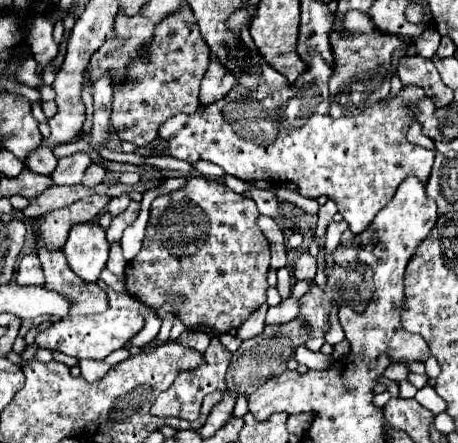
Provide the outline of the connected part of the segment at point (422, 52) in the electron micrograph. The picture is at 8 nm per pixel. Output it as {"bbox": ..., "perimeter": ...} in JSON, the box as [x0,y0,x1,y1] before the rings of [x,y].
{"bbox":[415,26,441,58],"perimeter":[[[435,26],[427,28],[427,30],[421,34],[421,38],[415,40],[417,56],[421,56],[421,58],[431,58],[431,56],[437,52],[439,42],[441,42],[441,36],[439,36],[439,32],[435,30]]]}

